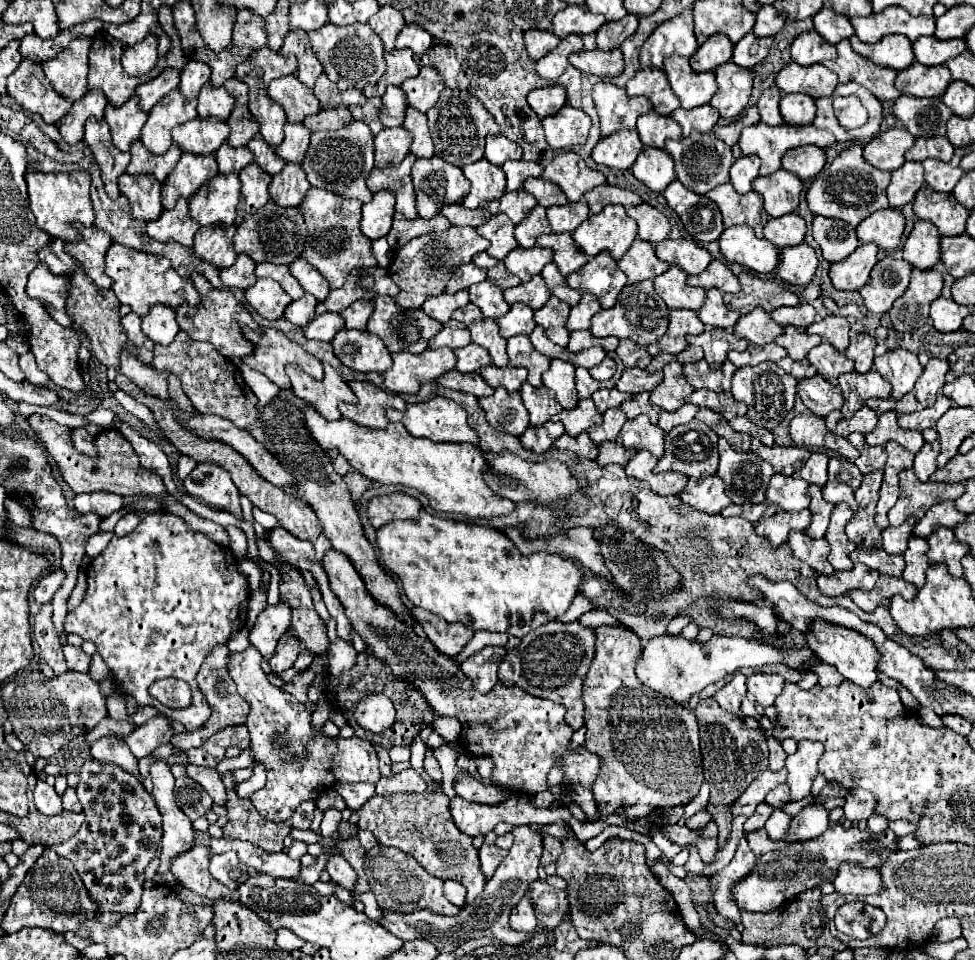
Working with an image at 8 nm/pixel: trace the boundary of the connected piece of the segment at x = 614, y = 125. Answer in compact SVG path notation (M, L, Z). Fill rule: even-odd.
M598 82L592 90L592 98L600 116L602 136L610 136L616 130L634 130L640 114L652 110L646 96L628 96L624 88L612 82Z

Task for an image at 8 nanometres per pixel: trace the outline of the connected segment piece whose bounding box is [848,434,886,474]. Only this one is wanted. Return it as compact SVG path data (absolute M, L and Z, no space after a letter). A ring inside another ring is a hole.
M850 434L848 440L858 448L860 456L854 460L858 470L862 474L870 474L874 470L882 470L886 462L886 450L884 446L868 446L864 440L864 434Z

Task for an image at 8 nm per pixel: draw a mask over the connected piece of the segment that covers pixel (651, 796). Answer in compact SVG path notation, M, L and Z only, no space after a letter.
M600 626L596 628L596 644L598 644L598 652L594 656L594 662L588 670L588 676L584 680L584 704L586 704L586 744L584 748L592 754L596 754L602 762L600 766L600 772L592 784L592 794L594 794L594 802L598 806L598 818L606 818L610 814L614 814L618 808L624 808L626 812L626 818L628 820L638 820L638 818L644 818L648 816L650 812L658 810L658 808L672 808L672 806L686 806L688 802L692 802L696 796L698 796L698 790L704 782L704 774L702 774L702 754L700 754L700 744L698 744L698 722L696 722L696 716L690 708L646 688L634 674L634 668L636 668L636 662L640 660L642 656L642 644L640 644L640 638L624 628L624 626Z

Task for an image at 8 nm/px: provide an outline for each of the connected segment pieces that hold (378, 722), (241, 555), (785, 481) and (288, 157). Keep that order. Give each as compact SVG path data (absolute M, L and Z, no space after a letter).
M366 694L354 706L354 716L364 730L372 734L382 734L384 730L392 728L396 720L396 710L386 694Z
M228 526L226 531L230 539L229 548L233 551L236 560L245 559L253 562L247 552L247 538L245 533L235 526Z
M774 474L770 478L768 490L766 490L766 500L770 500L772 504L778 504L780 510L800 512L800 510L808 508L808 504L810 504L808 486L810 484L802 478Z
M288 122L284 126L284 140L276 146L276 154L286 162L302 162L310 142L310 130L304 124Z

